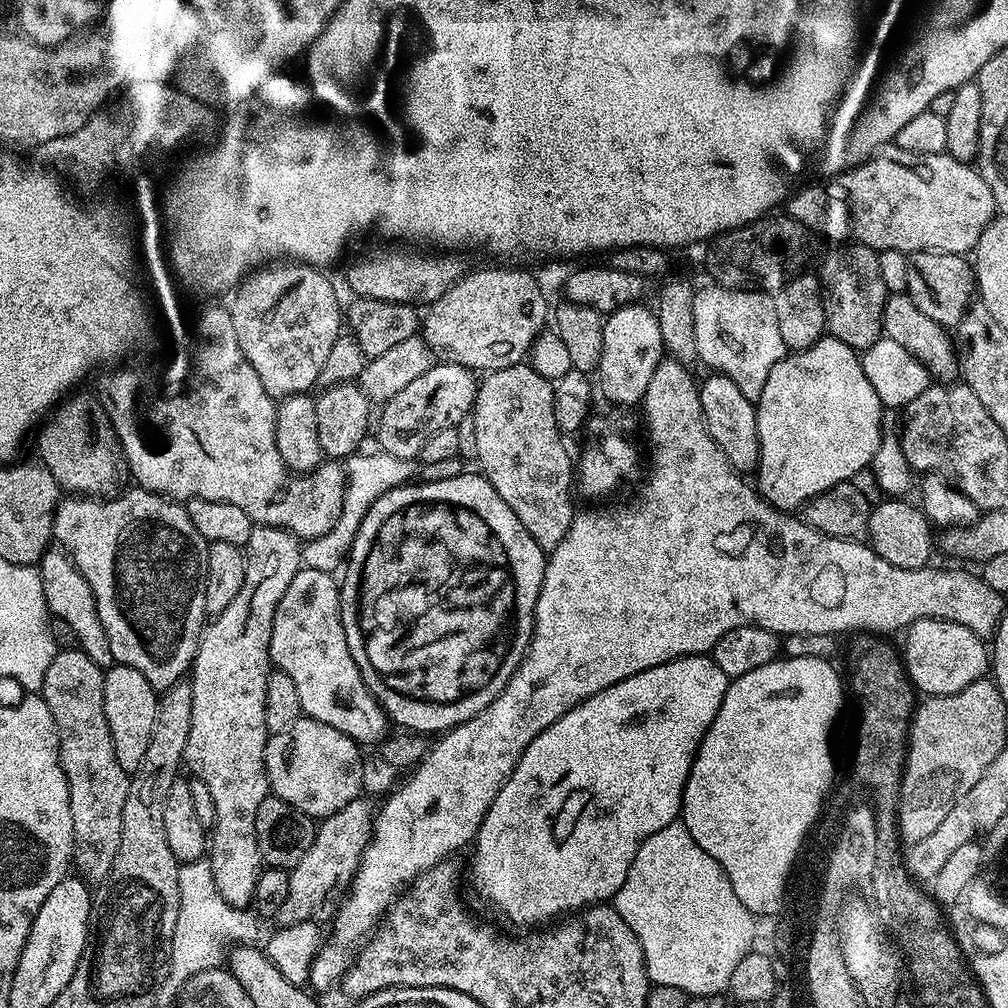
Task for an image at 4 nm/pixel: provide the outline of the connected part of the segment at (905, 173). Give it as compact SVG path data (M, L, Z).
M888 146L864 161L863 164L858 164L854 168L848 168L844 172L837 172L835 176L829 176L820 183L824 184L808 184L801 192L793 191L786 201L787 215L793 216L798 222L802 222L811 232L819 234L825 241L828 239L836 240L832 242L865 244L867 248L874 248L879 253L886 250L898 250L905 254L913 252L959 252L961 254L968 254L975 249L978 238L982 238L982 230L986 230L986 226L991 220L995 220L998 215L994 194L990 194L990 186L986 186L986 182L980 177L979 171L972 164L963 164L961 160L949 156L947 152L914 154L910 150Z

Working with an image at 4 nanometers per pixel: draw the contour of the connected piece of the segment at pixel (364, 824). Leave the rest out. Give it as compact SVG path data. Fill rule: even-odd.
M361 798L350 802L342 806L338 814L330 814L319 821L310 850L306 850L306 854L302 854L302 862L289 871L290 890L278 917L281 925L311 920L324 922L335 913L347 893L348 885L356 877L366 846L372 840L374 808L366 800Z

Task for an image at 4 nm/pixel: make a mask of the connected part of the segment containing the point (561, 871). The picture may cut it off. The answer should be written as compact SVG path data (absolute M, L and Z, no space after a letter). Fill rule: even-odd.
M711 655L679 656L676 660L659 664L650 670L642 670L606 690L598 690L598 694L586 698L578 706L562 714L558 722L546 726L546 730L542 730L542 734L535 736L530 746L526 746L526 750L518 758L518 766L514 766L510 778L500 788L500 793L494 798L490 810L486 810L486 818L482 818L482 826L477 830L476 839L470 848L473 890L482 899L489 900L510 923L517 924L520 928L526 927L527 924L543 925L553 918L560 918L594 904L611 901L618 894L622 882L626 882L630 862L634 862L634 854L638 854L642 842L650 834L662 830L662 826L666 826L680 816L680 806L684 802L684 787L696 752L700 749L702 738L707 734L708 727L714 722L722 706L722 698L726 694L729 683L730 677L722 674L722 670L718 670Z

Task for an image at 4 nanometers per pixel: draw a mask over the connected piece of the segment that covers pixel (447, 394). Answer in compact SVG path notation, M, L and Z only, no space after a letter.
M433 363L426 374L414 378L414 382L408 383L379 409L380 421L374 424L379 451L394 458L415 461L430 434L443 428L455 428L469 419L477 387L478 380L473 369L457 364Z

